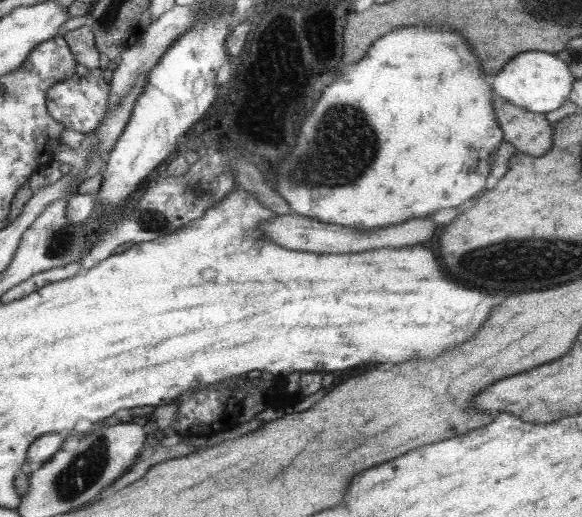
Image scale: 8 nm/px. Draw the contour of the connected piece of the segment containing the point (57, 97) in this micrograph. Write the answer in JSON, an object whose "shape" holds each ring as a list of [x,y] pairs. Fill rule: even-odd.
{"shape":[[[89,73],[86,76],[73,76],[60,82],[55,82],[45,91],[45,107],[49,115],[62,127],[79,133],[93,132],[102,121],[107,111],[109,84],[102,77]]]}

